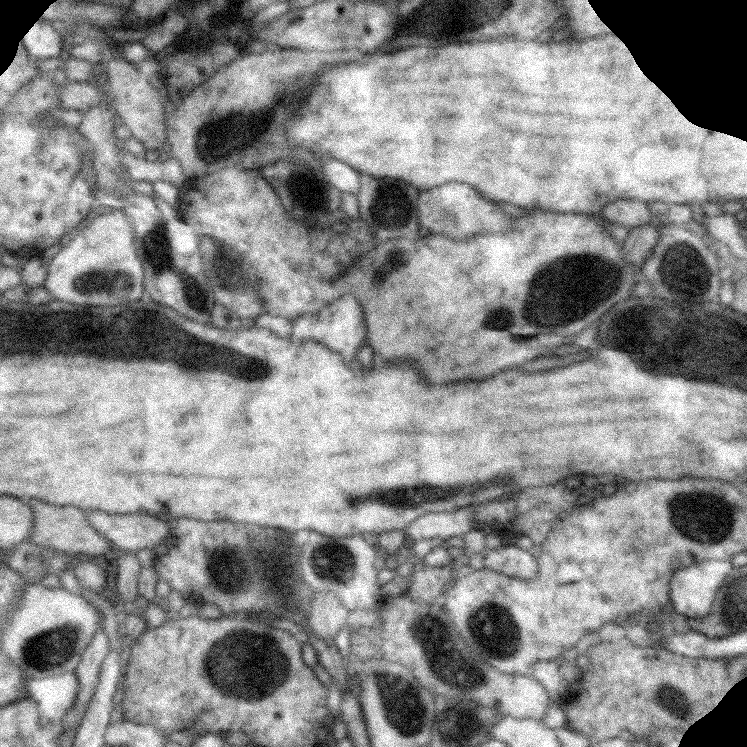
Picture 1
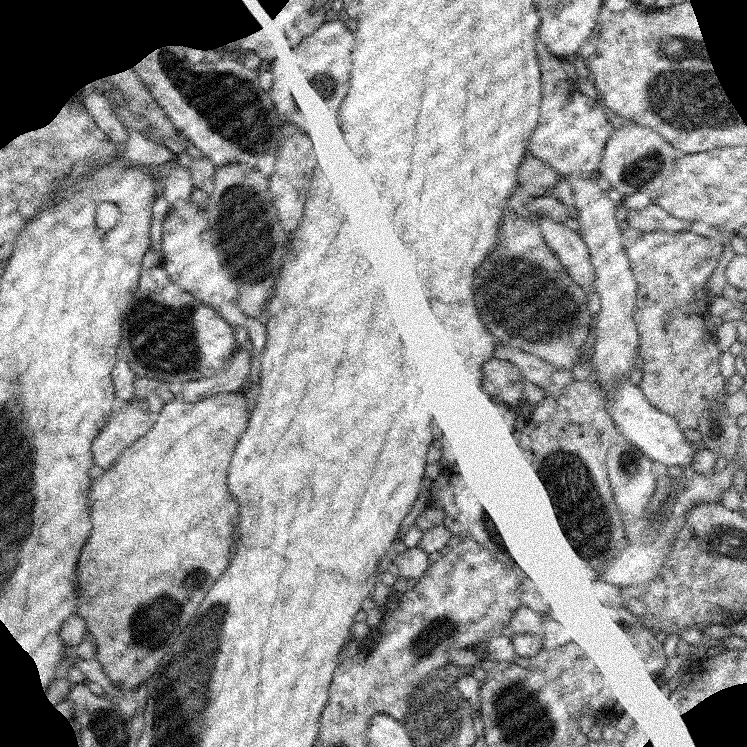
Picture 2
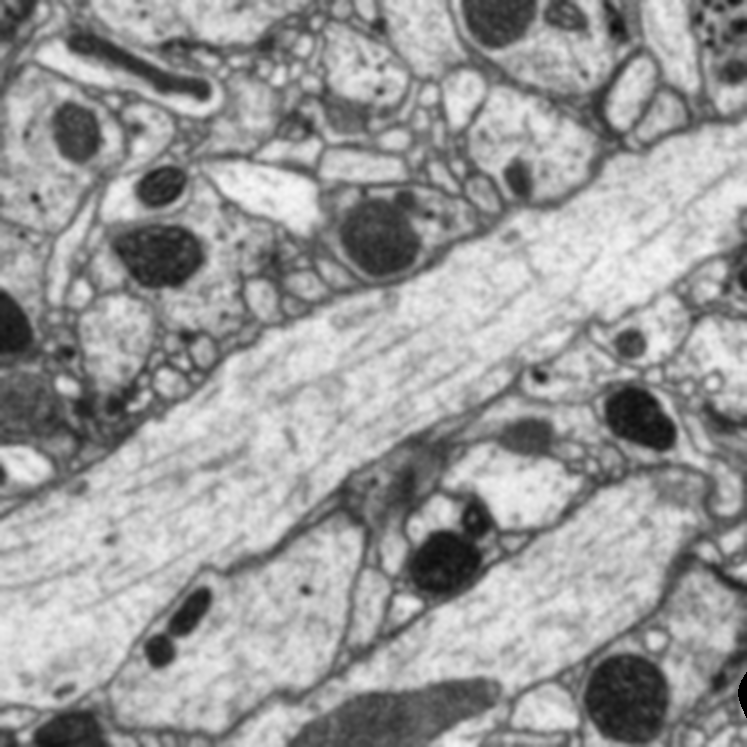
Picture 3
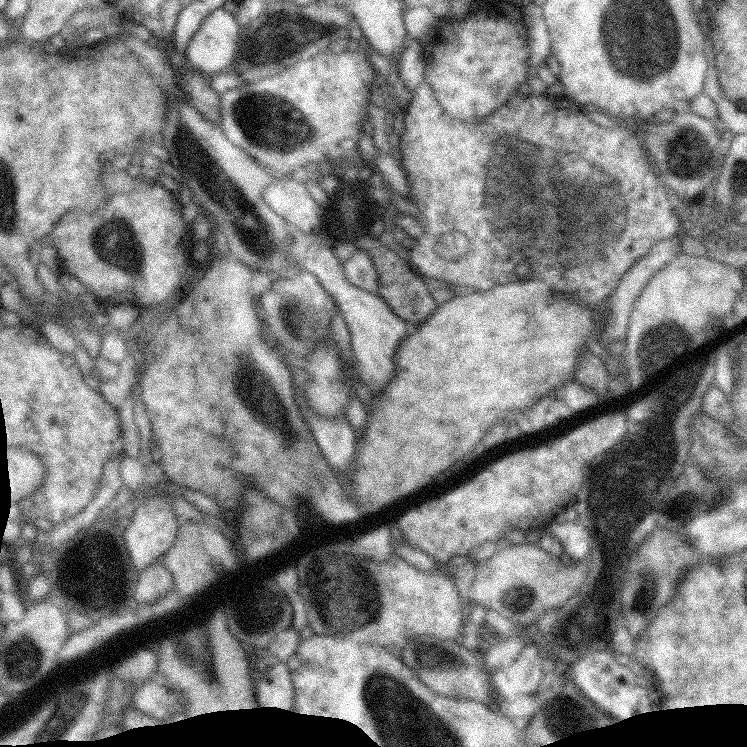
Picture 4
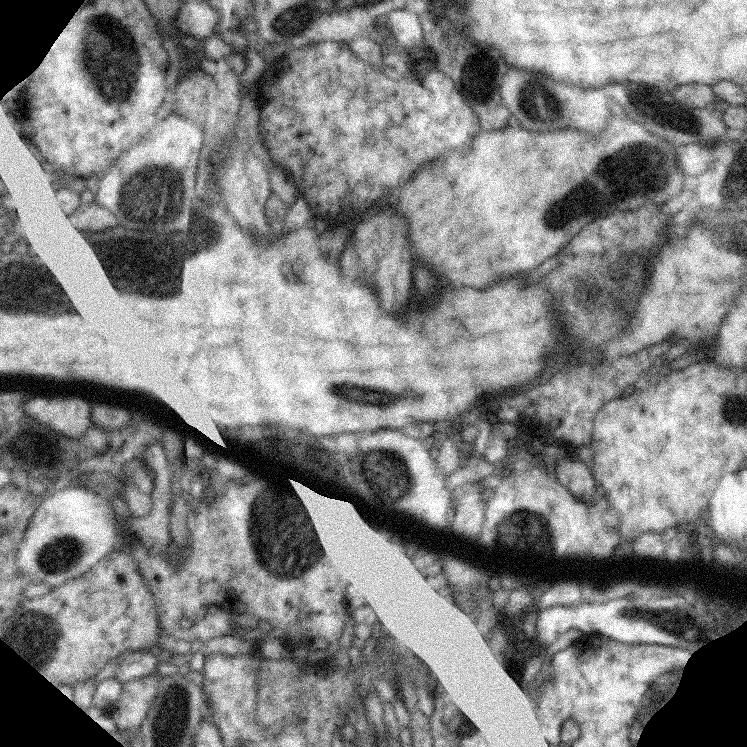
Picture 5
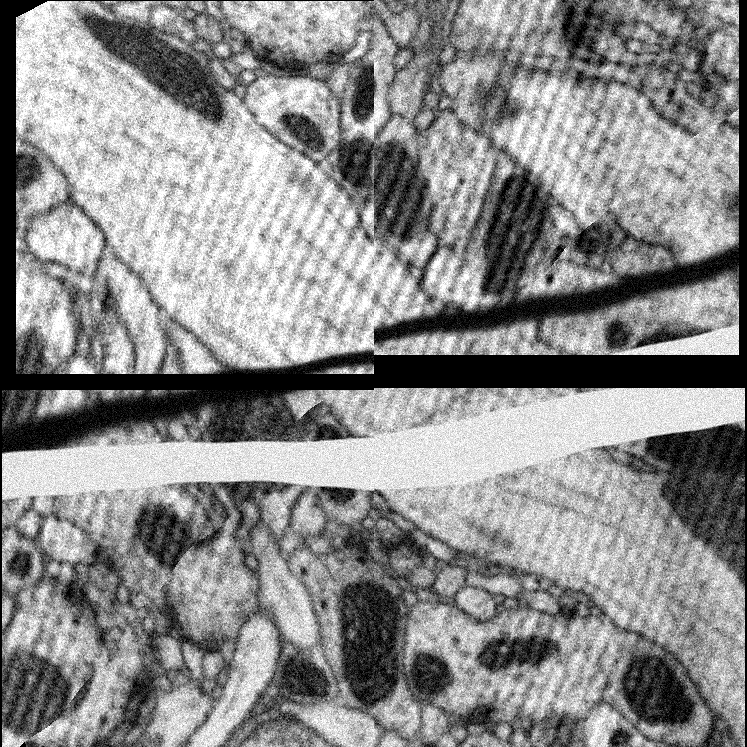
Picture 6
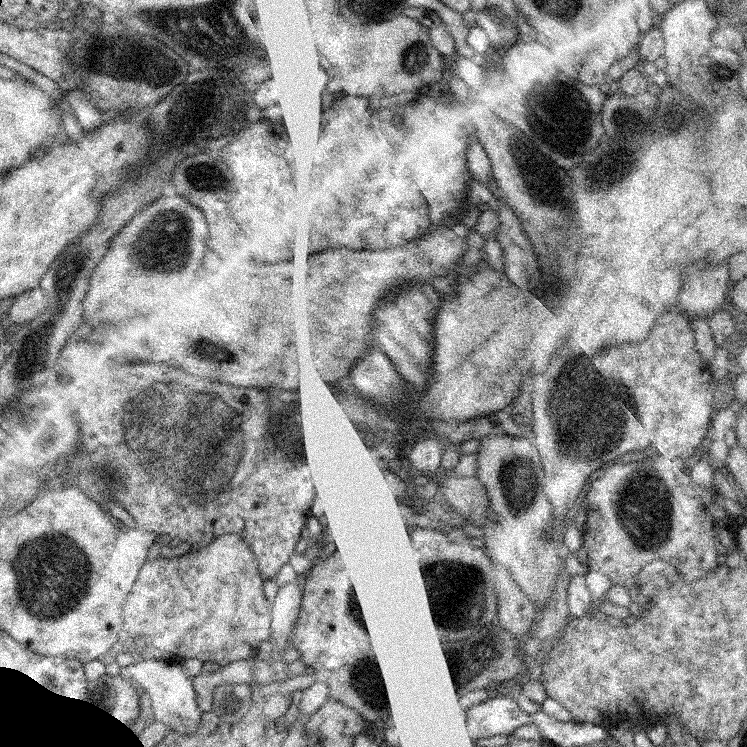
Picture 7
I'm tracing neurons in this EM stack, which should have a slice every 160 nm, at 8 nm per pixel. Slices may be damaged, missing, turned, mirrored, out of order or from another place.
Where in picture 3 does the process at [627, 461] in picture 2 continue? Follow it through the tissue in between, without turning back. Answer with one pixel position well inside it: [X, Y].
[164, 186]

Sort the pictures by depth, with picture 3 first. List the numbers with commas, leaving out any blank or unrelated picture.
3, 2, 6, 1, 5, 7, 4

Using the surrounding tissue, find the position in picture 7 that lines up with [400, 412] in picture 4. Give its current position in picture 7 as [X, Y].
[431, 300]

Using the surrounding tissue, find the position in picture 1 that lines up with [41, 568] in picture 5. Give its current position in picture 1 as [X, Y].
[4, 670]

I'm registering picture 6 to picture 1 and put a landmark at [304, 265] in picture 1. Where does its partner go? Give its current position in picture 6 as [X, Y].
[471, 263]

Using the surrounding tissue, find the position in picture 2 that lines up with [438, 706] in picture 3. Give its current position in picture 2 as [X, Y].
[11, 393]

